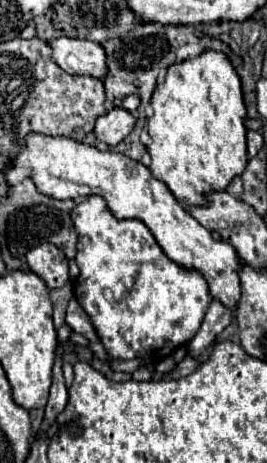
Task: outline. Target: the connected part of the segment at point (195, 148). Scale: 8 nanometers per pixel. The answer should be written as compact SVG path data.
M206 50L200 56L184 62L176 62L168 68L162 84L156 86L152 100L152 116L148 118L148 134L152 144L148 152L152 156L150 172L154 178L162 180L172 194L186 204L204 204L204 194L208 192L224 192L232 178L240 176L248 164L246 152L246 106L242 98L240 76L236 74L232 62L226 54Z

